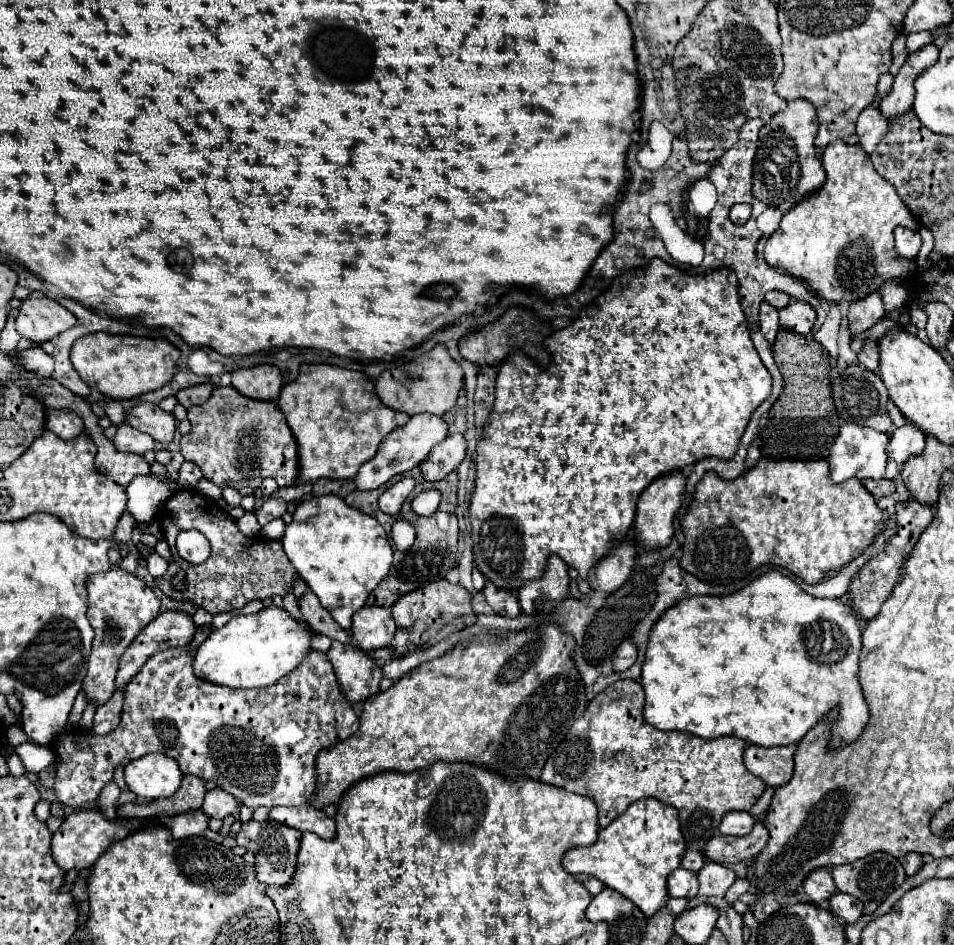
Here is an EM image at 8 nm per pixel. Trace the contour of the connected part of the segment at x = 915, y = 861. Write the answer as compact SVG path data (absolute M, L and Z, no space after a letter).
M907 853L907 855L901 857L899 861L901 861L901 865L903 865L903 869L905 869L907 875L915 875L915 873L919 871L919 867L923 865L921 853Z

